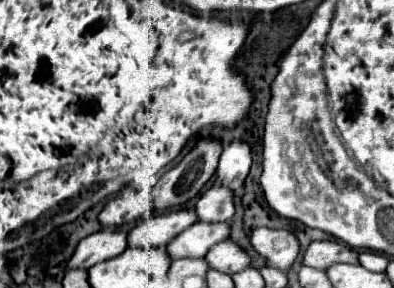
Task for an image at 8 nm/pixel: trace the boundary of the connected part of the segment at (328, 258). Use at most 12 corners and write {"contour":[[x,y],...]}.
{"contour":[[335,240],[311,242],[303,266],[357,264],[357,252]]}

